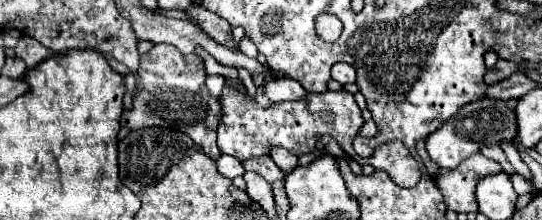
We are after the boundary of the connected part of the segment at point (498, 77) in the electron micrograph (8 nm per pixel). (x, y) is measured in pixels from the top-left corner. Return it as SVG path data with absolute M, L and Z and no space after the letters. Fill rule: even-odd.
M500 58L495 65L495 69L487 71L484 81L487 85L492 85L493 83L507 79L513 71L521 71L521 65Z

